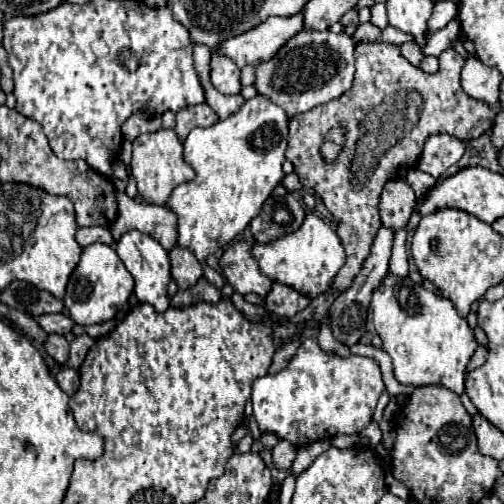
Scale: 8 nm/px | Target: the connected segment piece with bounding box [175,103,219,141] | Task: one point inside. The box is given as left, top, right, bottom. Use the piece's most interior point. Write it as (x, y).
(201, 115)

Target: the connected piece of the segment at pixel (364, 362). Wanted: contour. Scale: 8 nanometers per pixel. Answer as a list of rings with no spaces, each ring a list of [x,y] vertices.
[[[305,339],[287,369],[253,381],[253,415],[261,433],[273,431],[279,439],[303,447],[333,435],[361,433],[371,423],[383,389],[381,371],[373,359],[359,355],[341,359],[323,353],[315,339]]]

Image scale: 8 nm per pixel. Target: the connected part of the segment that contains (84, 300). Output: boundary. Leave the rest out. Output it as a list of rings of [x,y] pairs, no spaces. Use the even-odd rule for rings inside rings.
[[[95,243],[83,249],[79,263],[69,277],[63,303],[69,309],[69,315],[75,323],[95,325],[113,319],[115,313],[127,303],[131,293],[133,293],[133,277],[125,269],[123,261],[117,257],[115,249],[111,245]]]

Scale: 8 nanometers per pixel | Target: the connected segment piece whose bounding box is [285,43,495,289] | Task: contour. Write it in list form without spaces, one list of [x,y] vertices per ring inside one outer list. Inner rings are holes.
[[[357,43],[355,65],[353,87],[347,93],[289,119],[289,145],[285,153],[293,163],[301,185],[319,195],[325,207],[339,219],[337,235],[343,243],[347,261],[337,273],[331,285],[333,289],[347,289],[363,261],[369,257],[375,233],[381,227],[377,209],[381,189],[395,177],[399,167],[409,169],[415,165],[425,139],[441,131],[449,131],[449,135],[463,141],[477,139],[489,131],[495,121],[495,113],[485,101],[477,101],[463,91],[461,69],[465,59],[455,49],[445,49],[439,55],[437,73],[425,73],[407,63],[397,45]],[[335,121],[347,125],[347,149],[343,149],[343,157],[339,157],[335,165],[327,165],[321,159],[319,145],[323,133],[331,129]]]

